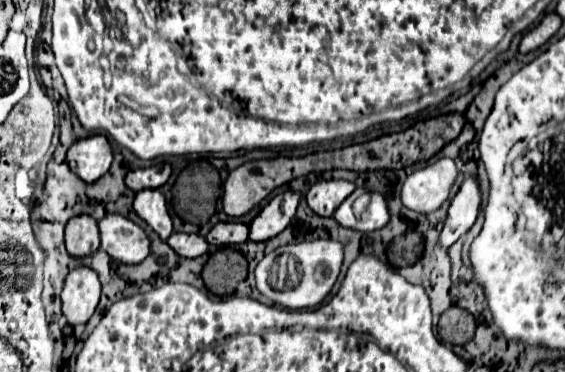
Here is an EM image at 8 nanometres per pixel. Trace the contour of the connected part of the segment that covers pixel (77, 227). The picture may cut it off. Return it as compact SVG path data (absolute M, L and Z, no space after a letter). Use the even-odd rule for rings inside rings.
M80 214L68 220L66 224L66 250L72 256L92 254L100 248L100 230L98 222L88 216Z

